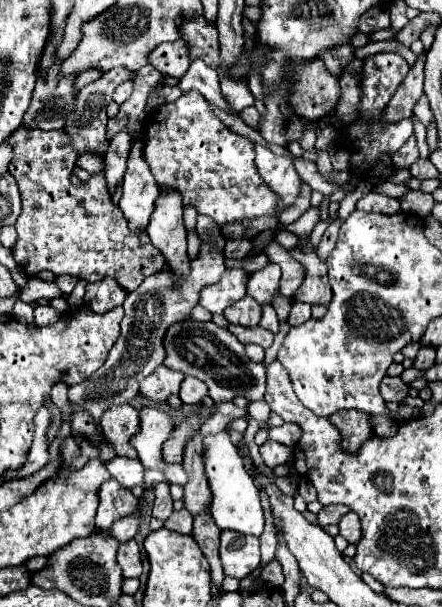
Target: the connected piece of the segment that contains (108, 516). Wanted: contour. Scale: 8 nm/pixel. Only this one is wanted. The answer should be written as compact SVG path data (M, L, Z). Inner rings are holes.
M107 480L99 492L99 508L97 508L97 528L107 532L115 520L123 516L133 516L139 508L139 498L131 494L131 490L123 488L117 480Z

